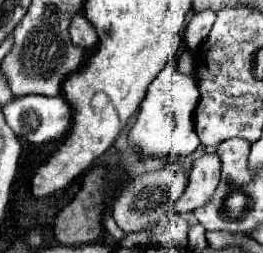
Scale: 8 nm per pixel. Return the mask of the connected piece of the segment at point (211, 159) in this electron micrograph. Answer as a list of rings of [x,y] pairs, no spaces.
[[[204,154],[192,166],[188,186],[182,198],[174,204],[176,212],[188,214],[212,202],[218,182],[220,182],[220,160],[216,160],[216,154]]]

